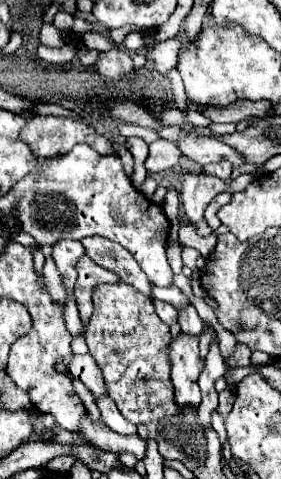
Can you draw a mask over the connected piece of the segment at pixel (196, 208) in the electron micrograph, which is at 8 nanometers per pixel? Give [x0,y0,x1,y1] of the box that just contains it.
[180,173,254,235]

